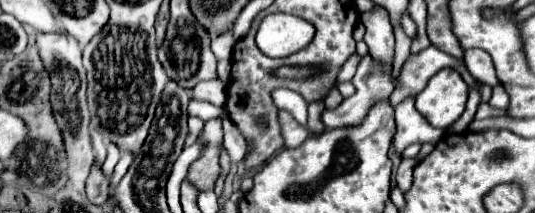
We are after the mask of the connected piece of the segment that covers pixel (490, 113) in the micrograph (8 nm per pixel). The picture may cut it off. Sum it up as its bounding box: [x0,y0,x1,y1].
[474,103,507,120]

